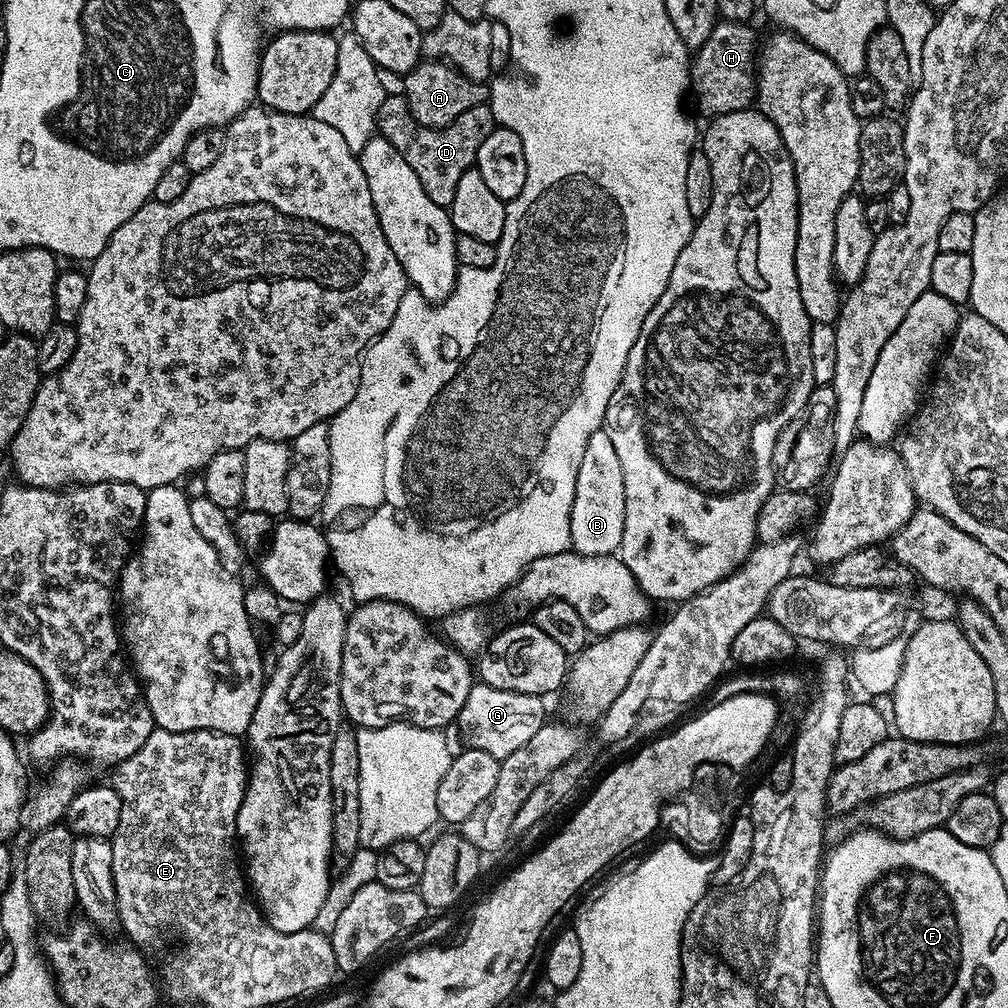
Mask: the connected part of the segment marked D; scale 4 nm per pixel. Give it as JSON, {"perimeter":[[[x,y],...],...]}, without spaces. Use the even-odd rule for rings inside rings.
{"perimeter":[[[386,96],[382,106],[378,109],[376,127],[379,135],[385,136],[410,162],[410,170],[418,174],[418,182],[422,182],[422,190],[430,194],[430,202],[438,202],[438,206],[448,208],[454,202],[454,190],[458,186],[462,174],[474,167],[478,146],[497,127],[496,119],[488,104],[479,104],[466,110],[466,114],[458,114],[452,124],[445,128],[431,128],[422,126],[410,114],[410,106],[405,102],[403,96]]]}

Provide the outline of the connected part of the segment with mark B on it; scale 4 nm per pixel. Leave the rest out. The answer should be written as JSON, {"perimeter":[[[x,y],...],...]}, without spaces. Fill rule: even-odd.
{"perimeter":[[[601,430],[590,434],[590,442],[586,442],[586,454],[582,454],[582,466],[578,466],[574,506],[570,510],[571,551],[580,556],[611,556],[619,553],[622,526],[626,526],[626,486],[622,482],[622,462],[618,462],[618,453],[614,450],[614,442],[610,442],[610,434]]]}

